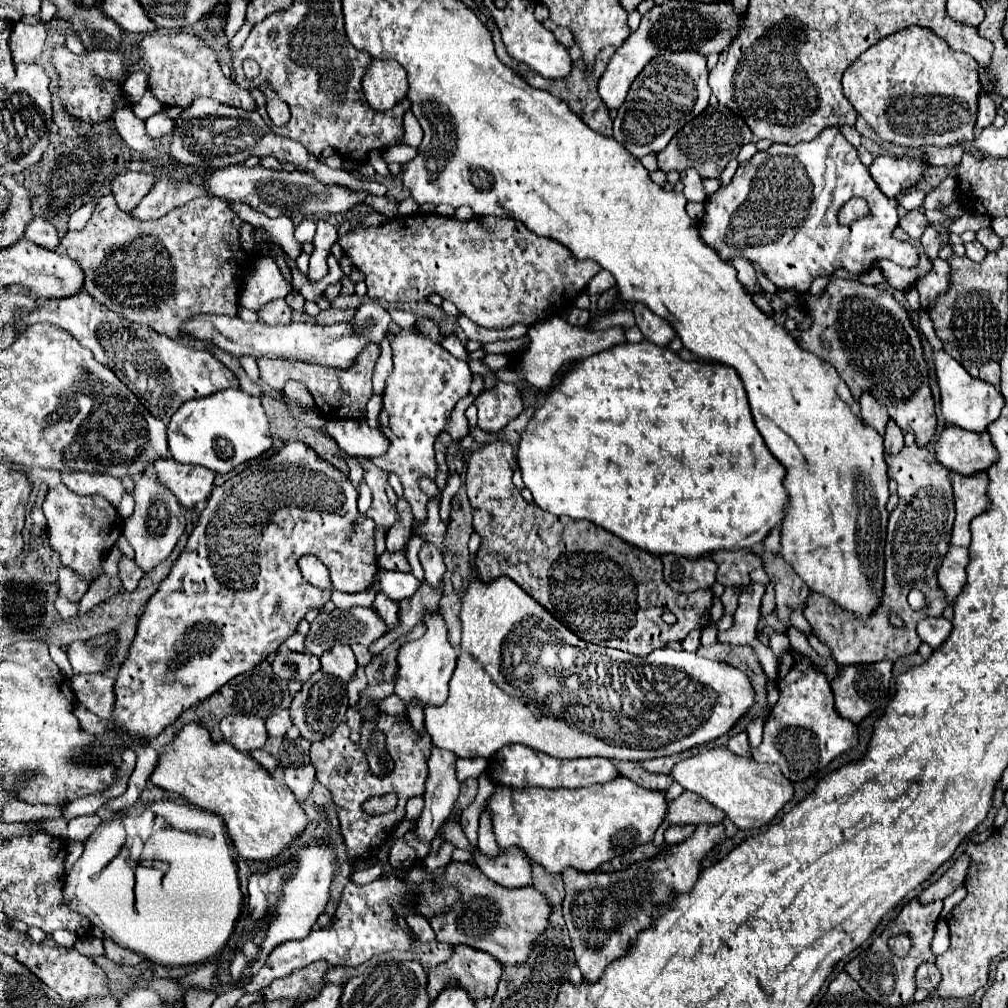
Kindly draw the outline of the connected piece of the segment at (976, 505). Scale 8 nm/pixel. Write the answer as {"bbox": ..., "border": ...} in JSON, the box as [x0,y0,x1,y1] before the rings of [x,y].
{"bbox":[949,473,987,547],"border":[[[951,473],[949,475],[953,483],[953,495],[955,495],[955,525],[951,531],[951,545],[959,547],[969,547],[971,543],[971,533],[969,533],[969,523],[975,515],[981,515],[987,507],[987,473],[977,473],[977,475],[961,475],[961,473]]]}

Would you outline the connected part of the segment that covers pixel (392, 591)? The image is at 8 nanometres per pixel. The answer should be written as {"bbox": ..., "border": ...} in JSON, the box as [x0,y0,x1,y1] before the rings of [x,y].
{"bbox":[379,571,419,601],"border":[[[385,571],[379,583],[381,583],[381,591],[393,601],[411,597],[419,587],[419,581],[411,573],[397,573],[397,571]]]}

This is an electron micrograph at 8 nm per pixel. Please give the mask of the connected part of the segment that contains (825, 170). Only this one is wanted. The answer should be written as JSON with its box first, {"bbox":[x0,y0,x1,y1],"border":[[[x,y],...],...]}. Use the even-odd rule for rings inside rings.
{"bbox":[699,127,919,293],"border":[[[827,127],[809,143],[773,143],[767,151],[757,151],[749,161],[739,163],[731,183],[721,187],[705,201],[705,215],[699,221],[699,235],[703,243],[707,243],[723,261],[731,263],[735,257],[743,257],[757,263],[767,279],[777,285],[777,289],[795,289],[805,293],[815,277],[831,275],[841,267],[849,273],[863,273],[879,259],[891,259],[897,265],[915,267],[919,263],[915,247],[891,237],[897,221],[897,199],[889,199],[881,193],[869,175],[869,169],[859,161],[855,147],[839,133],[837,127]],[[851,197],[863,197],[873,215],[841,225],[837,221],[837,213]]]}

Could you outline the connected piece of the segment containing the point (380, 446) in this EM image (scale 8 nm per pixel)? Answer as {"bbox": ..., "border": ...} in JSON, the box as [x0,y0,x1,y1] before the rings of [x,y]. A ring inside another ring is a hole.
{"bbox":[325,419,387,459],"border":[[[333,419],[325,423],[325,433],[335,439],[337,447],[357,459],[373,459],[375,451],[387,449],[387,439],[379,429],[371,429],[359,419]]]}

